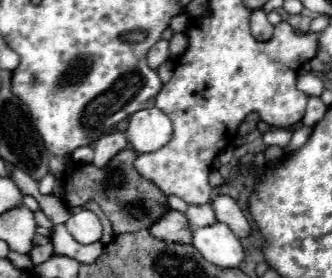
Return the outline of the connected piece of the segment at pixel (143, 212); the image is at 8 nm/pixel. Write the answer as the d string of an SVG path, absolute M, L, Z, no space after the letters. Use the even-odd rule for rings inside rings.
M124 149L102 169L98 169L94 165L74 165L74 169L62 177L64 187L66 187L64 201L74 207L74 205L82 205L90 199L96 199L98 205L102 207L104 215L110 219L114 233L148 229L152 223L156 223L160 217L164 217L166 211L170 211L170 205L168 205L166 195L152 181L144 179L134 169L136 157L138 157L136 151Z

